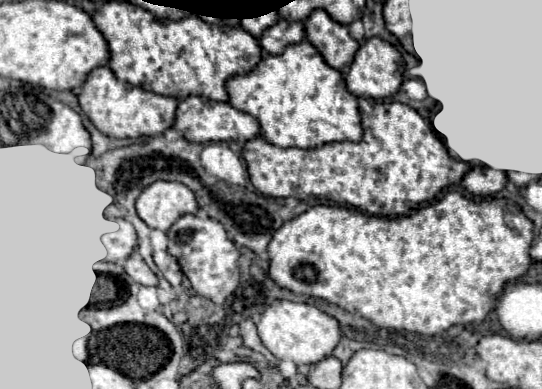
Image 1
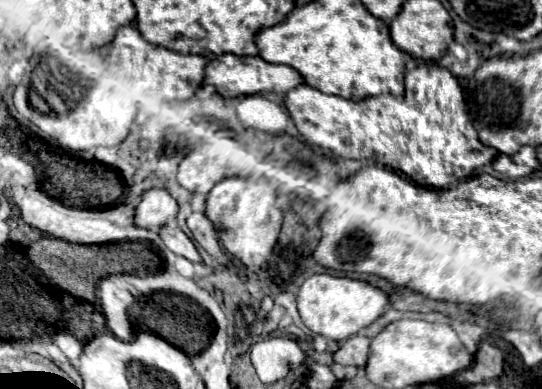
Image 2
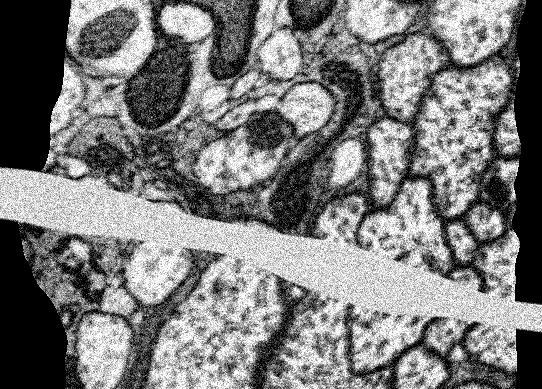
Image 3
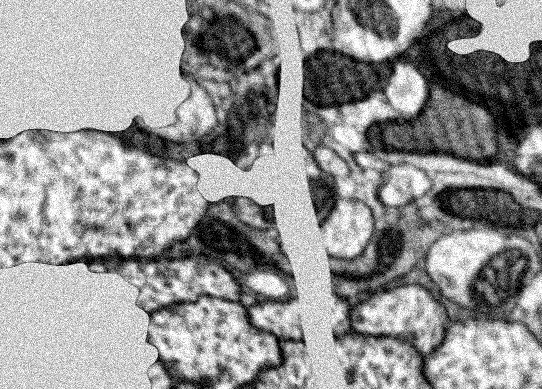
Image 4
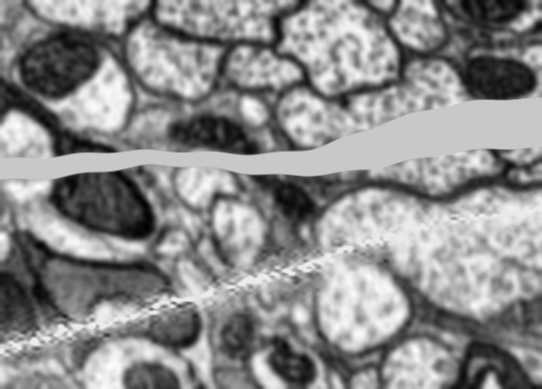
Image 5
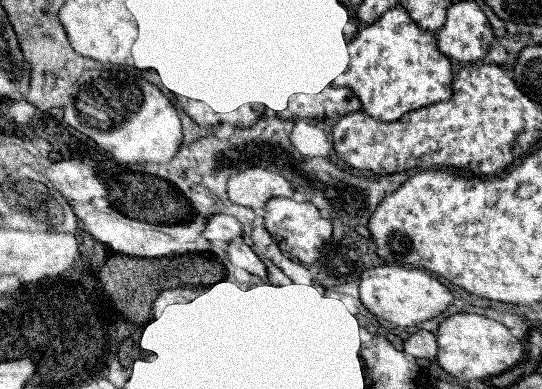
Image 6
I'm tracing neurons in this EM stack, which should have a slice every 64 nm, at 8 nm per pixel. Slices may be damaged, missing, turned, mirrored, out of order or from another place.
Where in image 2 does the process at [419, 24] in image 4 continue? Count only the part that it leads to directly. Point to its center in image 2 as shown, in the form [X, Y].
[139, 387]

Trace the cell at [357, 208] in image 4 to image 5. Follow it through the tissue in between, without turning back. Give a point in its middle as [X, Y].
[200, 181]

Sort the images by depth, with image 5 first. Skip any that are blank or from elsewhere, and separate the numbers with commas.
5, 6, 2, 1, 3, 4

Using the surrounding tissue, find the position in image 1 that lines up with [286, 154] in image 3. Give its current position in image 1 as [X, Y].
[208, 217]

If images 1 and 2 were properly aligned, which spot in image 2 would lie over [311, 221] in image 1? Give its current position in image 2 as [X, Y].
[356, 184]

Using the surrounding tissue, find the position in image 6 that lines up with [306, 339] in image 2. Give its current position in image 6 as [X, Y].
[371, 326]

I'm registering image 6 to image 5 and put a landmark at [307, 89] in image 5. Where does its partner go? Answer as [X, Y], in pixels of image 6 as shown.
[366, 114]

